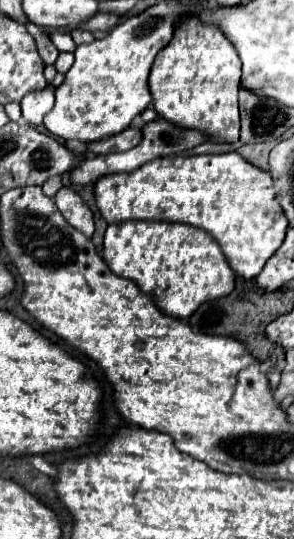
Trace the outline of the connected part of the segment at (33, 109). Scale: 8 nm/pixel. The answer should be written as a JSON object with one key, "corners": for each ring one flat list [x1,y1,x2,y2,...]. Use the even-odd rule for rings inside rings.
{"corners":[[46,88,42,92,30,92,20,102,22,106,22,118,30,126,40,126,42,118,52,110,54,106,54,88]]}

